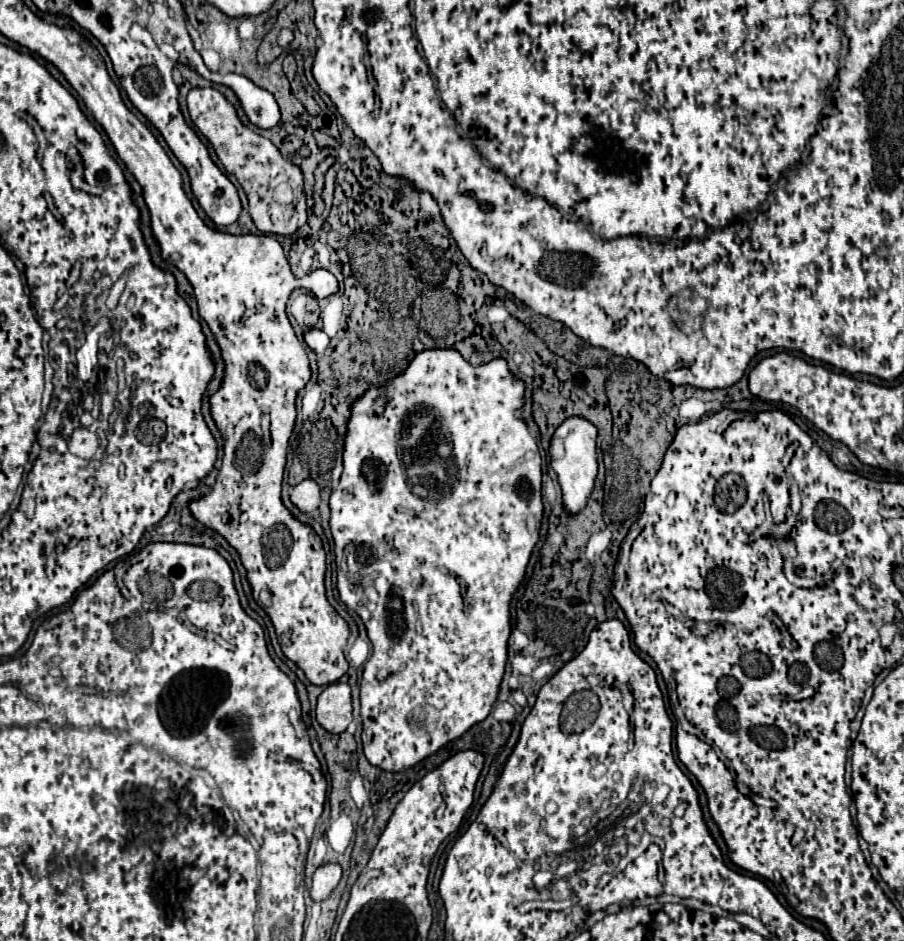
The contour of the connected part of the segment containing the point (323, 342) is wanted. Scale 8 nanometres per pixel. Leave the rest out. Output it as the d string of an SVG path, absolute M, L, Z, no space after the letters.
M316 328L308 330L308 332L304 334L304 340L306 340L306 344L308 344L316 354L322 354L322 352L328 348L328 342L330 342L330 338L328 338L322 330L316 330Z

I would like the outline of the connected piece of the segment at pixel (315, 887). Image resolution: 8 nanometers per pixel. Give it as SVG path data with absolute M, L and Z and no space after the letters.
M322 864L316 868L314 876L312 876L312 888L310 888L310 896L314 902L322 902L330 896L330 892L338 886L342 876L342 868L338 864Z

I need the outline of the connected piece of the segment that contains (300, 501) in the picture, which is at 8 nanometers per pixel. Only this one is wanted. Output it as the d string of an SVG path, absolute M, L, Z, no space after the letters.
M302 480L298 486L294 486L290 498L302 512L310 514L320 504L320 486L316 480Z

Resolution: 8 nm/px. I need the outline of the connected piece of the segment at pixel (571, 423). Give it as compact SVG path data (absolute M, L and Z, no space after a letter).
M572 416L572 418L564 420L552 436L550 466L558 476L558 482L562 488L562 506L564 506L566 514L570 514L570 516L578 514L586 506L590 492L594 488L594 480L596 480L596 472L598 472L596 434L598 434L598 430L594 428L594 424L590 424L584 418Z

